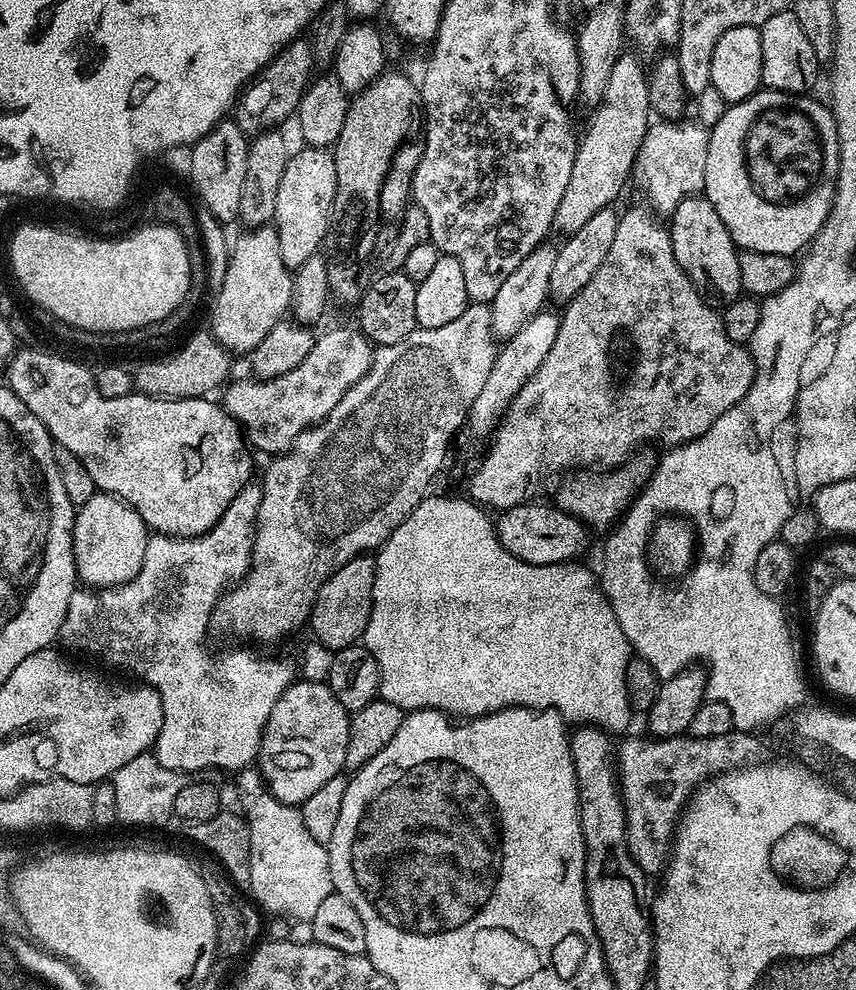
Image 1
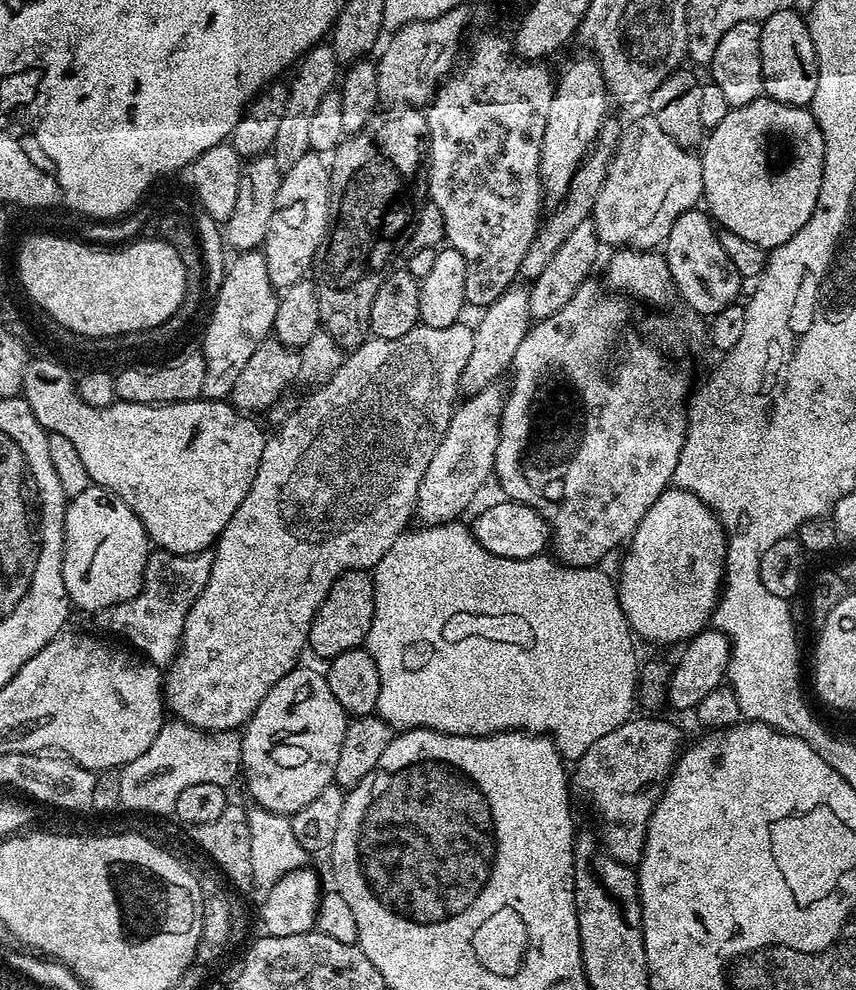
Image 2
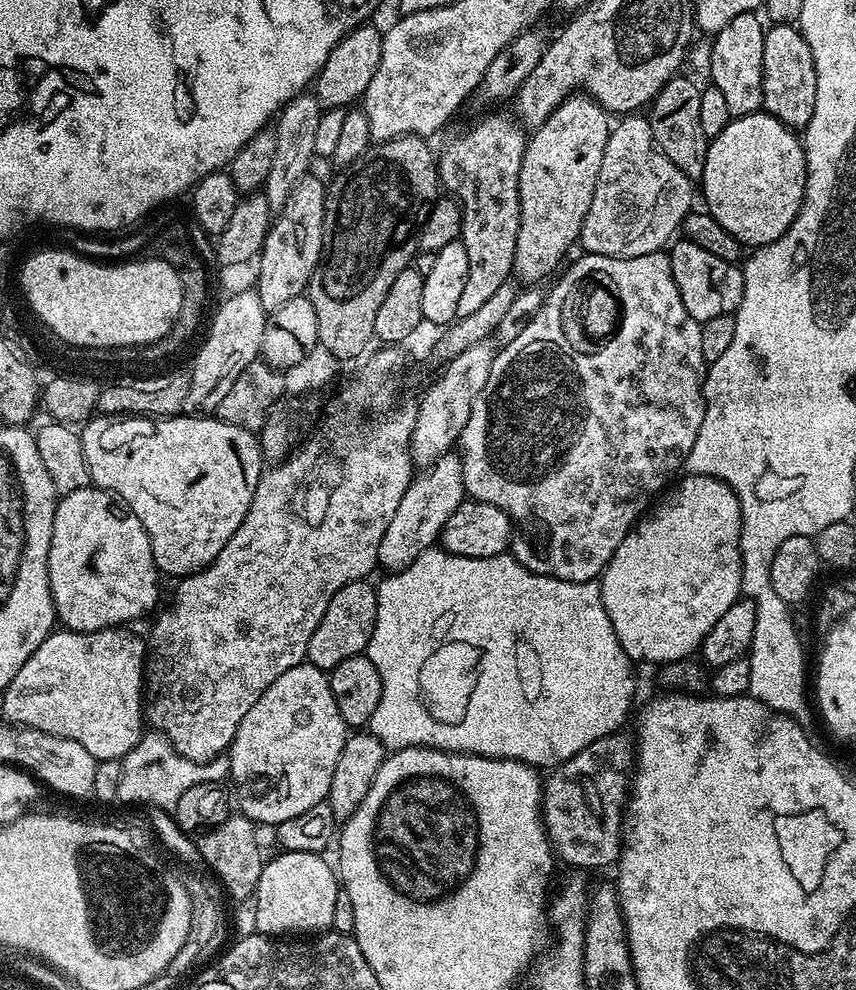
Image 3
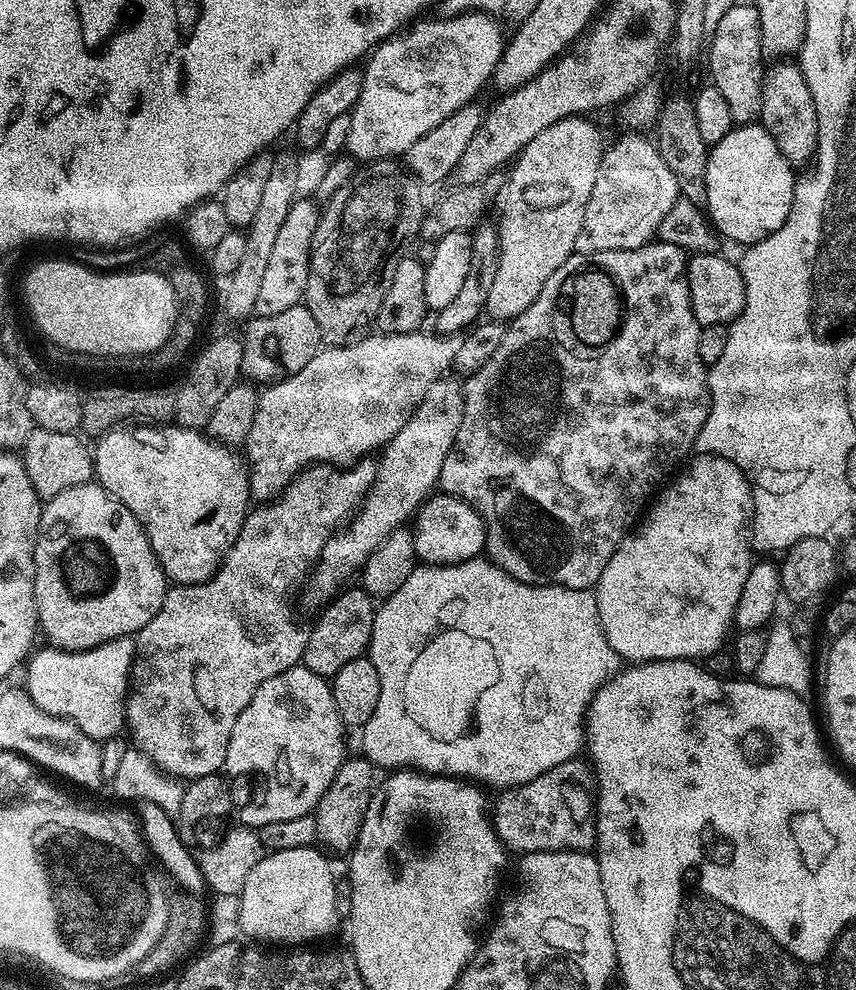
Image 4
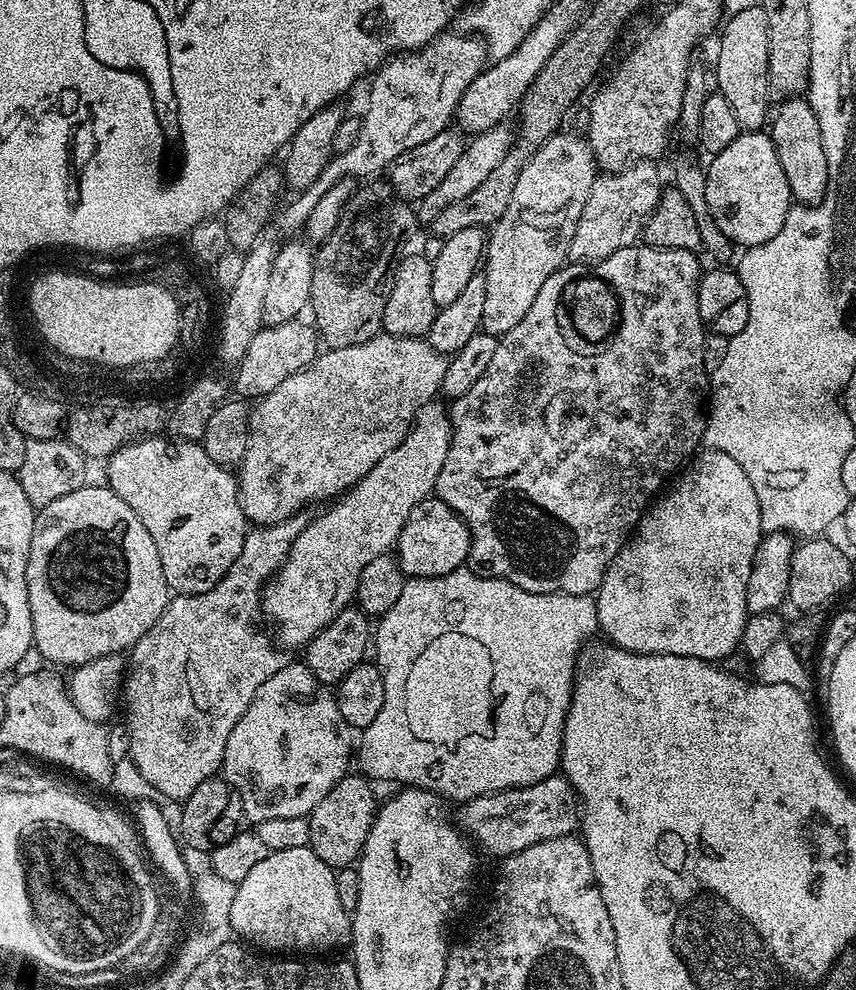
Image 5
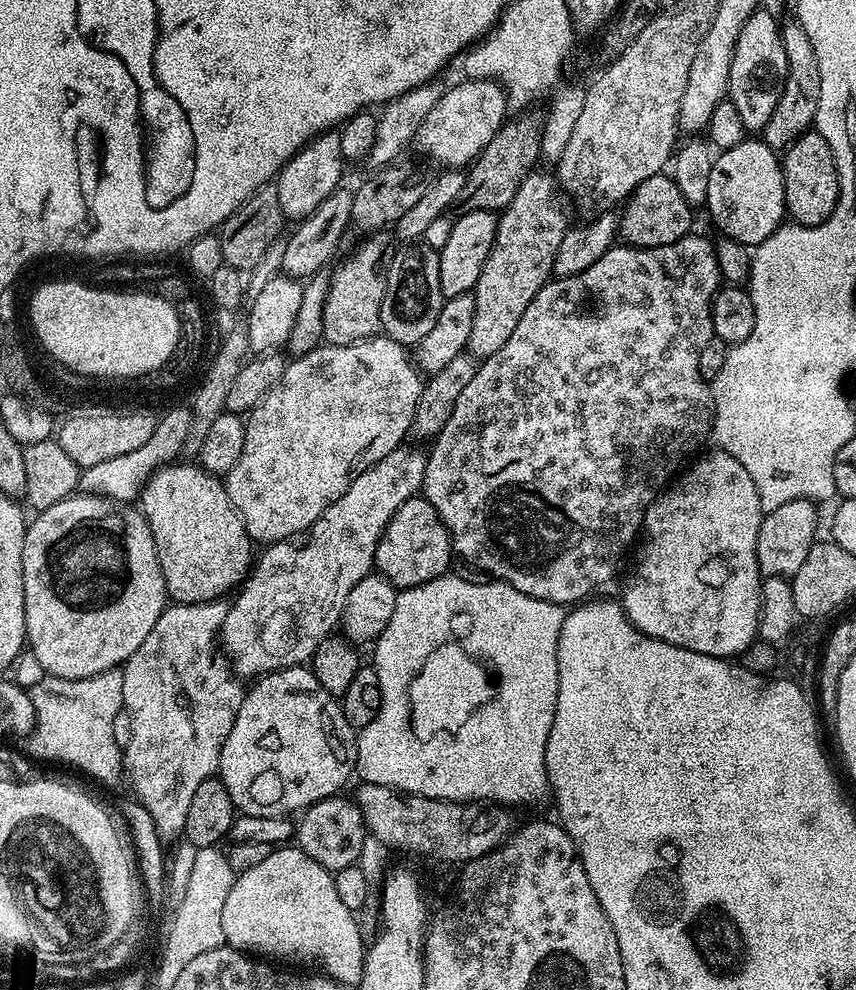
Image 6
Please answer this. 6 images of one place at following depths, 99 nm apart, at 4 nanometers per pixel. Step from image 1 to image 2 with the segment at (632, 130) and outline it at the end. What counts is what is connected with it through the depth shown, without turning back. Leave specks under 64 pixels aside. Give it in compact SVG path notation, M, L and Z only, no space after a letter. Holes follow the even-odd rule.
M606 120L604 122L595 147L591 149L587 158L580 164L574 178L571 180L570 190L555 211L553 211L557 212L549 220L547 217L541 223L540 228L536 232L534 242L530 242L530 250L526 250L526 258L522 258L519 275L521 281L531 282L536 280L538 274L542 274L542 270L546 270L546 265L549 264L550 258L554 258L554 253L558 251L558 246L562 246L566 242L566 238L570 236L571 231L579 223L591 217L594 202L597 200L602 182L605 181L609 162L612 160L612 155L615 152L616 143L620 139L621 131L622 128L619 123L616 124L612 120Z

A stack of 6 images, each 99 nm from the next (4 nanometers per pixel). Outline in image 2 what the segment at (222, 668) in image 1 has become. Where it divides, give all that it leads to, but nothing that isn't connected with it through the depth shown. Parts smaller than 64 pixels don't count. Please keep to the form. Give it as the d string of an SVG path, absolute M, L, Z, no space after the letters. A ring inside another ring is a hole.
M153 551L146 562L144 571L144 581L140 587L140 593L118 606L110 606L98 614L100 624L108 632L113 632L116 636L121 636L137 653L143 654L157 666L167 666L176 657L176 652L180 649L180 639L186 626L186 614L190 614L190 606L202 594L202 590L210 576L210 566L212 565L213 553L196 552L192 556L179 556L173 552Z

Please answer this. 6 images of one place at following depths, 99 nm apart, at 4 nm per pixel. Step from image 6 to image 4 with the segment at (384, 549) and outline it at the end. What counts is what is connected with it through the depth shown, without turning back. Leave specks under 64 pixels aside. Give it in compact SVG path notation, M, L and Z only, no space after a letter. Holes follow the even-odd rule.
M433 494L420 505L414 517L417 557L425 564L461 564L477 559L488 543L484 519L464 500L447 494Z

